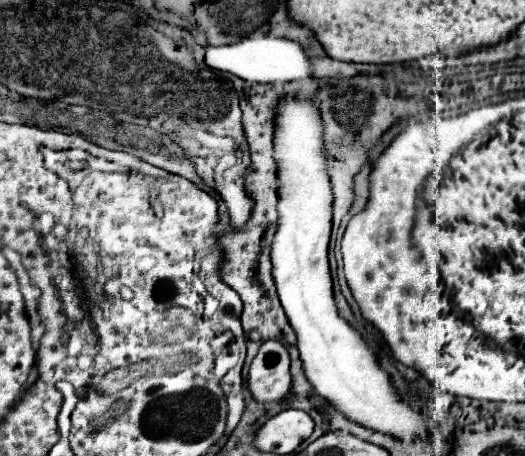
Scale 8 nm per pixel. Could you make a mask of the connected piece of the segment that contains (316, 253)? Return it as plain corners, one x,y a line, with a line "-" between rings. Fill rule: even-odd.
284,98
276,110
276,132
274,132
274,158
278,162
278,230
272,242
272,276
278,286
280,302
286,310
286,316
298,336
298,350
304,362
304,372
314,390
334,404
344,416
350,420
374,428
378,432
386,432
398,436
402,440
414,438
420,428
428,426
428,418
416,412
412,406
404,404
398,392
394,390
390,376
378,366
376,356
368,348
368,344
350,328
350,324
338,316
334,292
332,292
332,278
328,266
328,240
332,230
332,188
330,178
326,172
326,156
322,144
322,120
318,110
308,104
306,100

